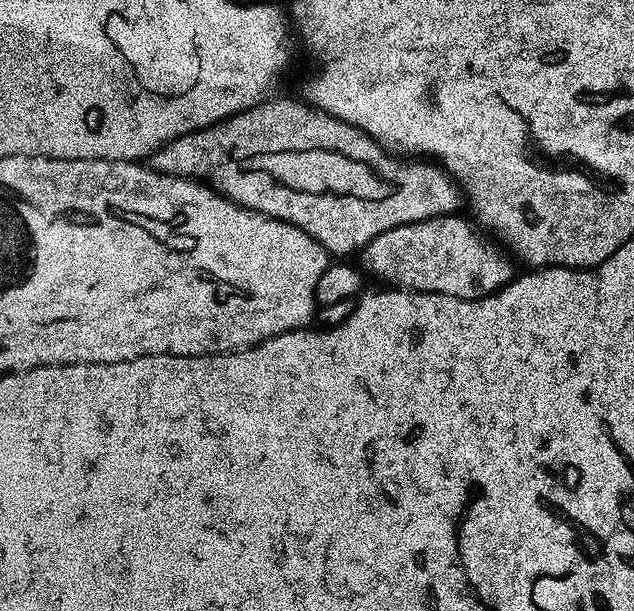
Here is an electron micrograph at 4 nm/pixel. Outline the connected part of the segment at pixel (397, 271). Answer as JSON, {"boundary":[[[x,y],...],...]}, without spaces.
{"boundary":[[[461,213],[436,215],[430,219],[399,225],[395,229],[387,229],[387,233],[379,233],[379,237],[375,237],[366,247],[361,248],[359,252],[360,266],[369,275],[371,273],[375,278],[382,279],[385,282],[382,284],[393,289],[426,291],[460,299],[482,299],[493,295],[511,282],[510,256],[488,234],[482,233],[468,218],[466,219],[461,216]]]}

